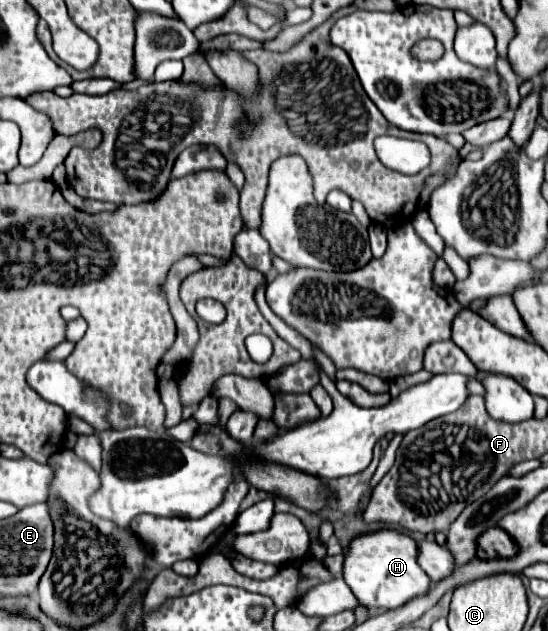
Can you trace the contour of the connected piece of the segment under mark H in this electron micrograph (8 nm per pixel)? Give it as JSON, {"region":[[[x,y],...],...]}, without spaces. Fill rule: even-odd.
{"region":[[[388,529],[356,537],[350,543],[350,551],[344,559],[344,581],[370,611],[398,609],[410,599],[426,595],[434,585],[434,581],[418,565],[418,543],[404,533]]]}

